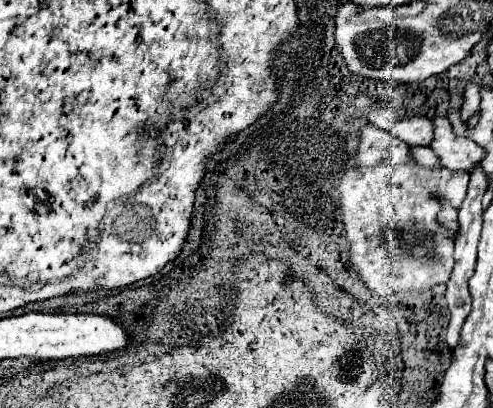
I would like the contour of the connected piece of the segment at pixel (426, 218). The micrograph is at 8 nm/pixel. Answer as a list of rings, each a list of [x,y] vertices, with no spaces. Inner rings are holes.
[[[417,161],[351,167],[343,173],[337,195],[341,201],[341,219],[349,243],[351,267],[373,295],[387,301],[401,291],[431,291],[435,285],[451,279],[455,267],[455,241],[447,235],[447,229],[439,225],[437,213],[441,211],[441,201],[459,209],[467,195],[467,187],[469,175],[465,171],[425,167]],[[403,203],[409,205],[409,219],[405,219],[405,211],[399,211]]]

